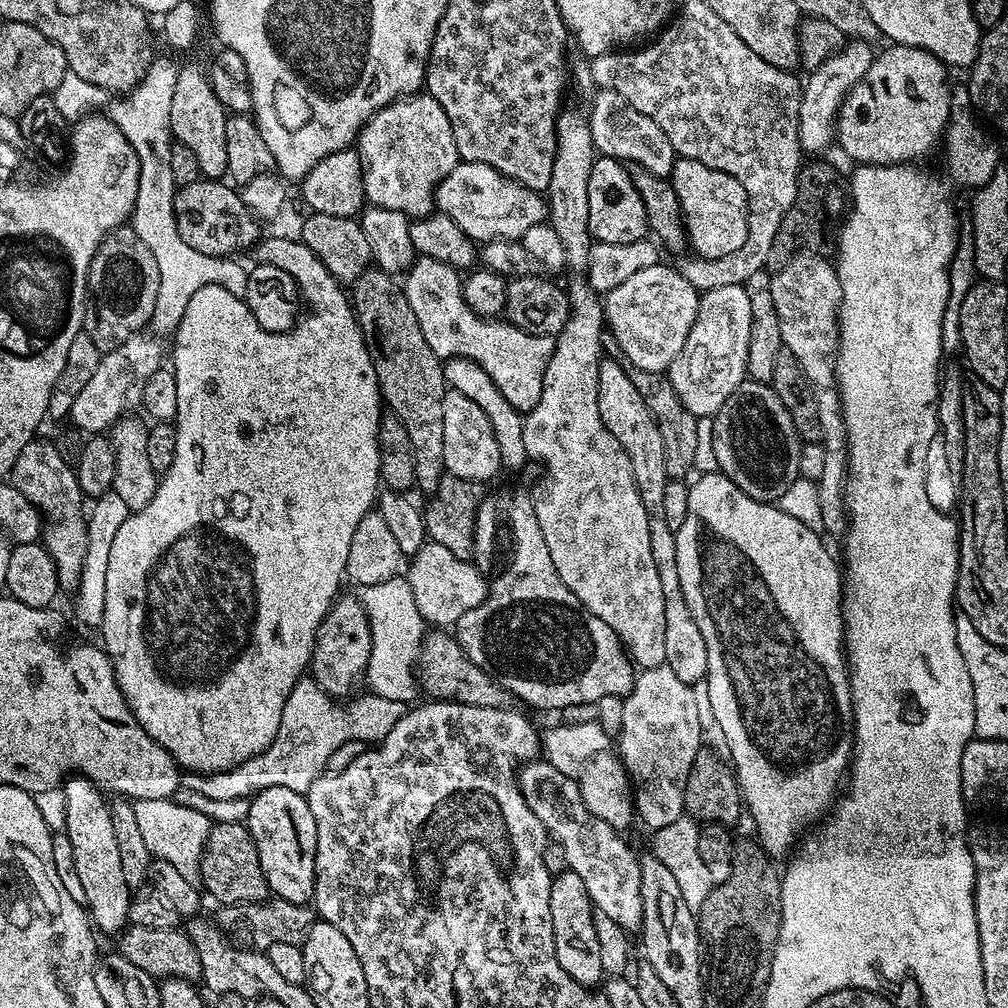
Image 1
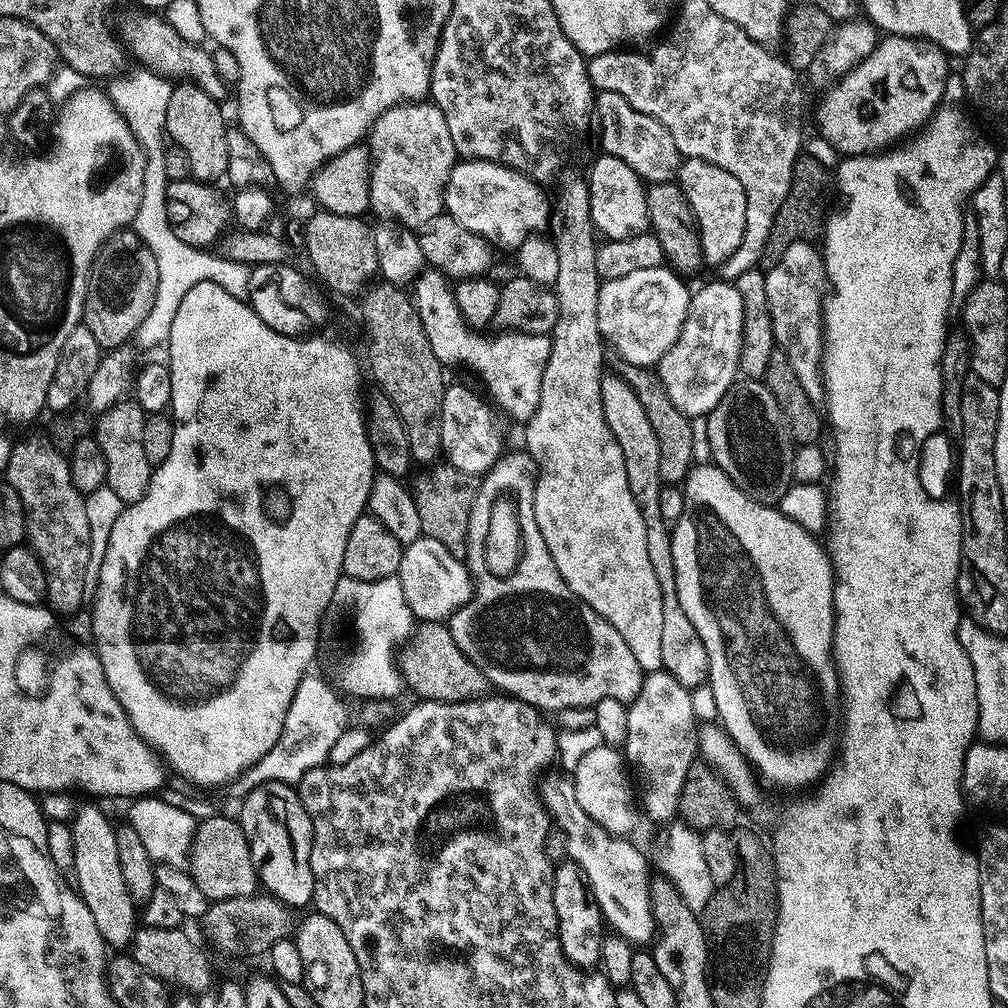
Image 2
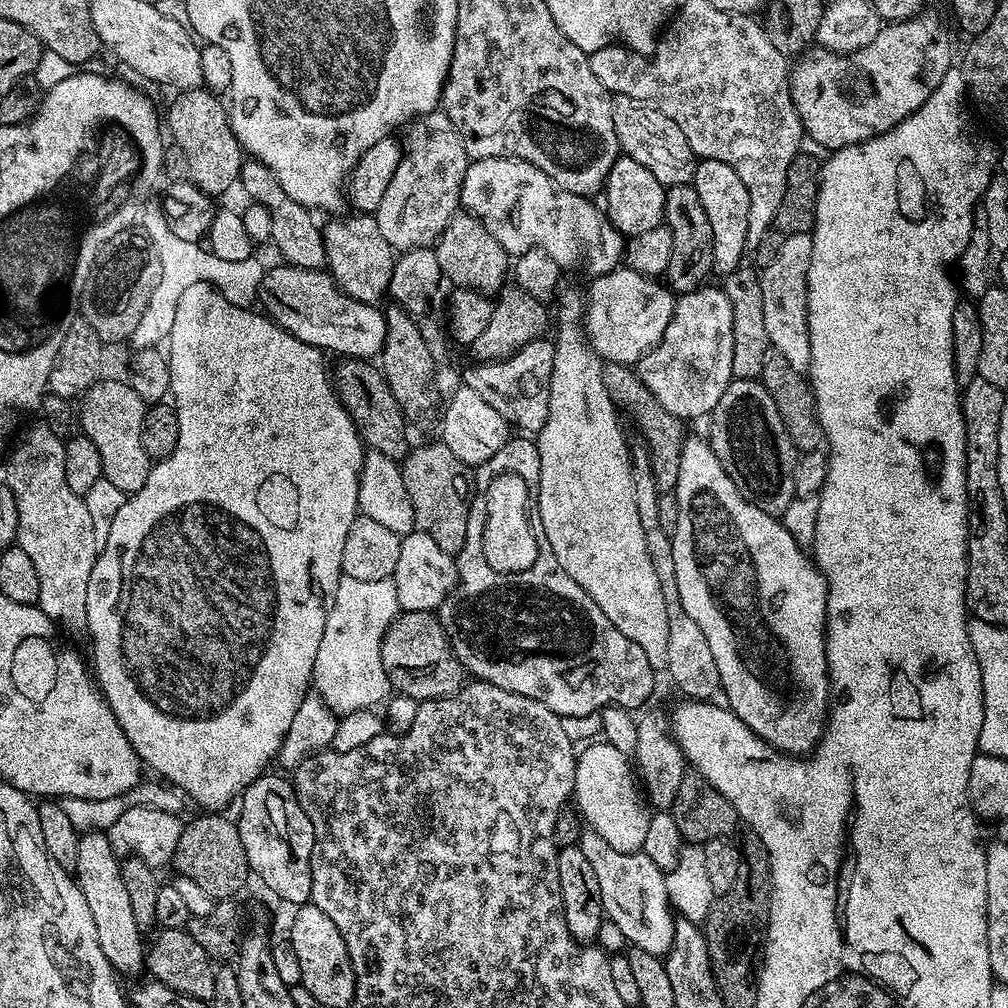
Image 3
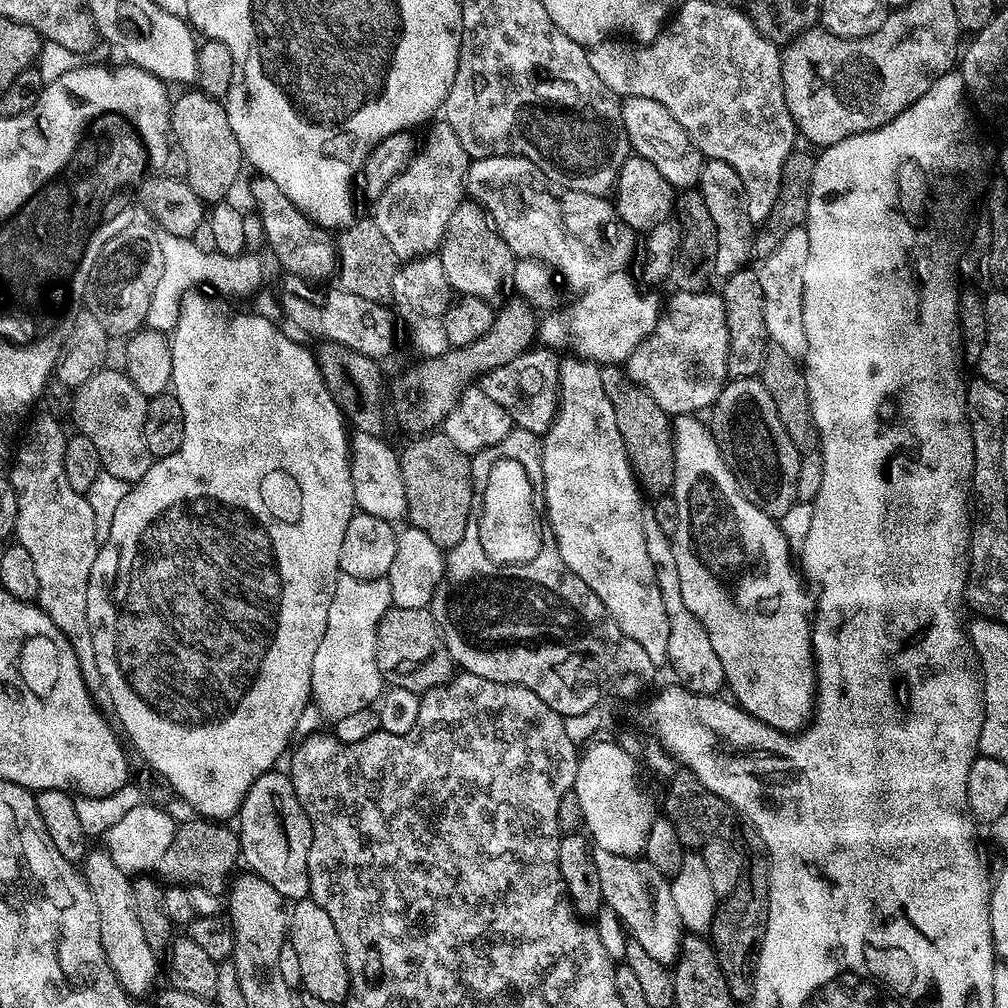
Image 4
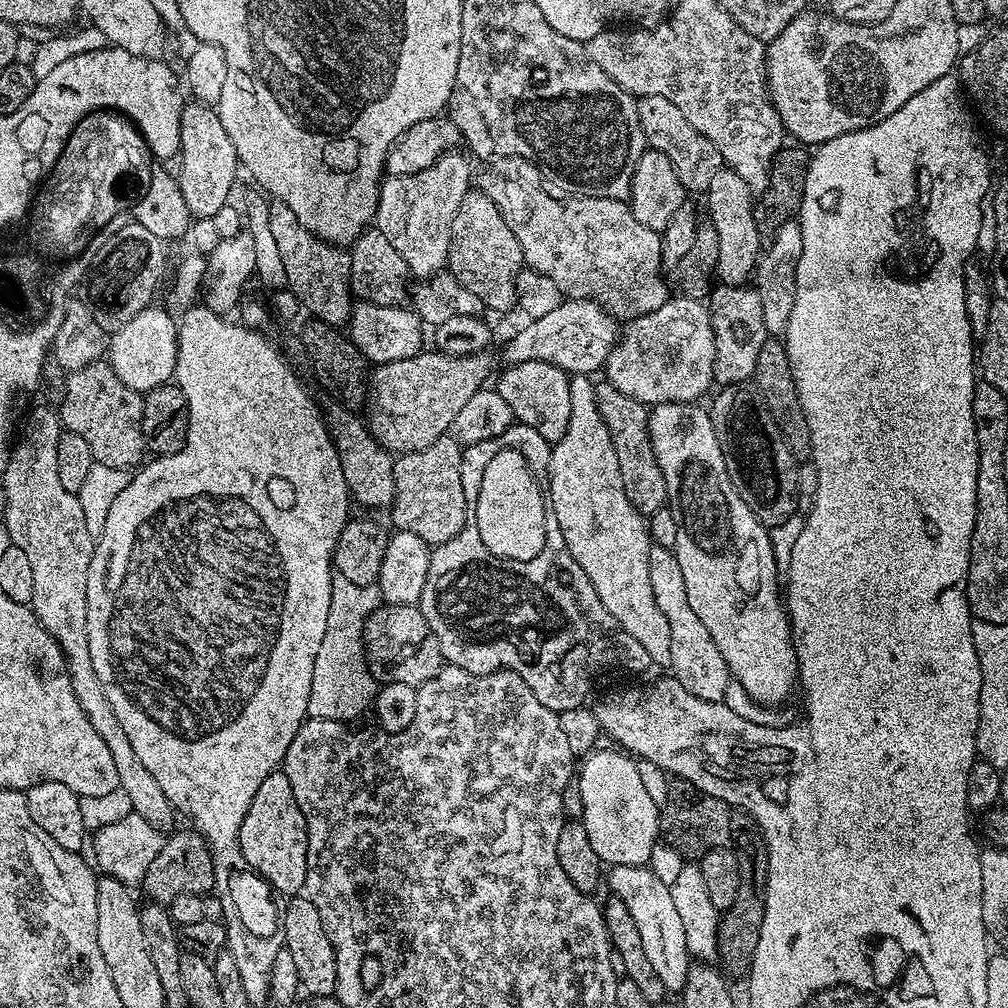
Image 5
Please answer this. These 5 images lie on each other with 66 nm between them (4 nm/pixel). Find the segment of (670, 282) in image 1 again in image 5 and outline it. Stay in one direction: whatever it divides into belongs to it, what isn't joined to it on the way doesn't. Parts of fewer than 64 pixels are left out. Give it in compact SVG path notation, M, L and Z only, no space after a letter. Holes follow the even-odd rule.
M565 298L561 304L558 305L555 310L550 310L550 314L542 314L542 318L538 318L537 320L528 320L524 322L524 325L521 326L520 329L517 330L516 333L513 334L512 337L509 338L508 341L504 344L504 364L505 365L514 365L521 364L522 362L538 362L541 360L542 362L552 363L554 366L560 368L563 372L567 374L571 374L572 376L588 376L589 374L593 374L592 372L600 372L603 369L604 364L608 361L608 355L610 354L610 350L613 346L615 346L618 339L618 328L616 332L616 324L617 321L614 319L611 312L608 311L607 308L599 305L594 300L569 300Z

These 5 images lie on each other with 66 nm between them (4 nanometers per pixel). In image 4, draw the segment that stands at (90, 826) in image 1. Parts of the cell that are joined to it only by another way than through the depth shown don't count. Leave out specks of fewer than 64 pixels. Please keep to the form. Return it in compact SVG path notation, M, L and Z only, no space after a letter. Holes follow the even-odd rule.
M107 850L89 851L82 861L82 875L94 902L98 906L98 926L102 930L102 950L110 962L110 970L118 978L129 997L144 996L156 980L158 953L146 942L142 925L134 911L134 894L129 873L114 866Z

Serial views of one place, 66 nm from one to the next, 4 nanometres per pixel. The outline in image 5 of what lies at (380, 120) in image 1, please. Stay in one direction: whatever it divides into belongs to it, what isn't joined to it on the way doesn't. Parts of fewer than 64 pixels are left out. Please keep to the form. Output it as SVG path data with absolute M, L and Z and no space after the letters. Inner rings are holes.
M453 150L436 159L432 166L426 166L418 174L405 176L388 176L380 186L380 201L376 207L374 217L375 227L386 234L387 240L392 243L394 250L402 254L402 262L406 262L409 273L416 278L427 278L445 271L452 237L452 223L454 214L458 214L458 206L462 206L462 198L470 190L474 180L474 172L468 169L469 157L463 151Z

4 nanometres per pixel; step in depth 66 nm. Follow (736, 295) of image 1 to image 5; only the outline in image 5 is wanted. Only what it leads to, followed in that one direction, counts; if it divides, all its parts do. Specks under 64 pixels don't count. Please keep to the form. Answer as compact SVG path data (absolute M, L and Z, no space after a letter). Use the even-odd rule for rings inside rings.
M673 296L673 300L665 299L658 310L629 319L628 329L623 329L603 366L606 379L622 394L649 406L699 401L699 396L714 384L714 330L707 303Z

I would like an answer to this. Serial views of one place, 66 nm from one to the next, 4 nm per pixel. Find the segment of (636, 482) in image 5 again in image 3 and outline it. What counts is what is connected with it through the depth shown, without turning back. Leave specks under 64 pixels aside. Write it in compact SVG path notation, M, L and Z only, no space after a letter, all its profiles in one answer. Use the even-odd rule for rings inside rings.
M605 363L602 370L602 382L617 409L629 408L632 411L632 416L636 419L641 434L644 435L644 444L648 447L646 455L650 460L656 487L660 489L661 493L675 492L678 482L678 466L682 458L682 446L686 439L685 421L670 414L670 410L666 410L666 406L662 406L662 402L658 402L658 398L642 382L635 367L627 364Z

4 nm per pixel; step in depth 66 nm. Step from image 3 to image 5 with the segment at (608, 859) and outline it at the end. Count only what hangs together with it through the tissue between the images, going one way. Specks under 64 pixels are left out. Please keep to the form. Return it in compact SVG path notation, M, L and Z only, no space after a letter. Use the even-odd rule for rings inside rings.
M618 865L609 867L606 872L606 888L612 891L611 895L623 902L626 910L634 917L634 923L638 926L638 934L642 934L642 947L646 949L646 958L654 966L658 978L662 978L662 986L665 993L683 993L684 983L688 977L690 967L690 953L686 946L686 934L682 927L682 918L678 914L678 909L674 907L672 889L654 874L645 865Z

